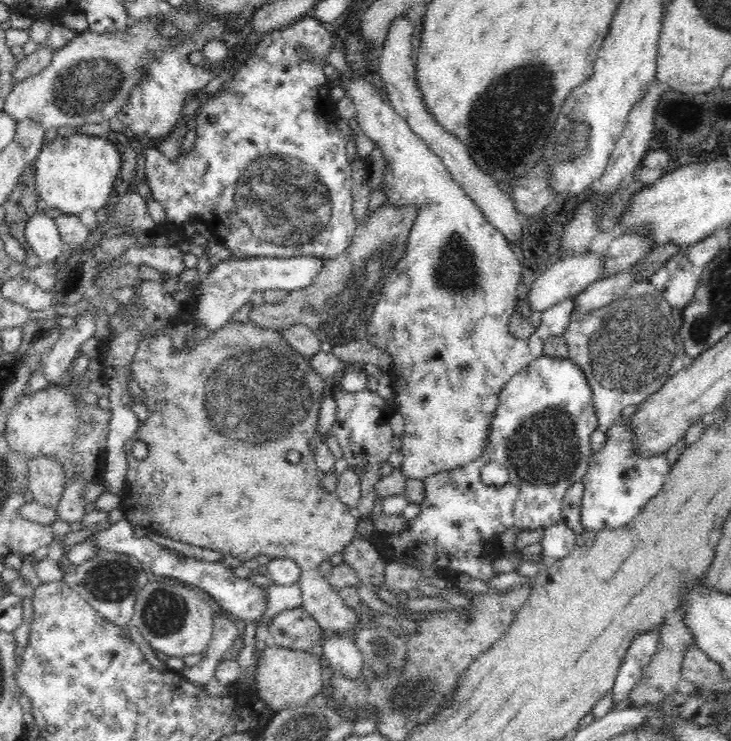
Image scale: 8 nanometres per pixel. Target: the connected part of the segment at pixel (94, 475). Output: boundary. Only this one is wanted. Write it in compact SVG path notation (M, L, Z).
M50 383L46 388L26 393L18 398L19 404L9 410L5 422L5 439L15 452L34 457L48 457L57 460L65 472L66 484L77 476L86 483L101 480L105 472L105 452L107 446L107 429L110 411L93 404L78 404L72 393L62 385Z

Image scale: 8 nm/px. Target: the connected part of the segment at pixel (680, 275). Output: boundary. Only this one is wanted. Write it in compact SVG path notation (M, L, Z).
M678 253L657 269L649 282L662 293L672 308L684 308L695 295L699 274L687 255Z

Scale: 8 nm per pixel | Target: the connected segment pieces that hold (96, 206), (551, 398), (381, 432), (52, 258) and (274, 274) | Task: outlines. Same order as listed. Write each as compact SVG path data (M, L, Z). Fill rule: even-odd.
M75 133L73 135L66 137L58 136L54 138L54 140L50 140L49 142L44 142L42 150L38 155L35 165L35 183L36 183L36 192L38 193L38 197L46 207L51 209L59 210L62 215L80 215L84 210L92 209L94 211L99 211L101 208L104 208L106 204L108 204L108 199L110 194L114 192L114 187L116 187L118 183L118 177L120 177L120 169L122 166L123 158L122 158L122 147L121 146L114 146L112 143L100 136L93 136L93 135L85 135L81 133Z
M542 355L540 358L533 360L528 366L525 366L512 376L510 380L505 384L504 390L500 395L498 408L496 408L496 418L492 420L490 424L490 432L488 438L488 446L484 448L484 454L476 460L472 460L470 464L464 464L462 468L456 468L456 470L450 470L446 472L438 472L438 474L432 474L433 476L428 476L428 479L425 479L425 498L419 504L420 511L419 515L416 518L410 520L408 527L404 532L394 532L392 536L389 534L382 534L377 531L373 533L371 540L374 543L374 546L378 549L378 552L388 561L397 561L401 563L406 563L413 567L414 562L423 561L427 566L434 568L437 575L445 576L448 580L451 580L452 576L458 575L462 572L464 574L469 574L472 578L480 578L485 582L489 578L497 575L497 572L494 572L492 563L498 558L504 557L504 550L500 549L500 542L502 542L502 534L508 528L516 526L516 528L523 529L545 529L547 526L552 526L554 523L562 520L562 500L564 500L564 494L566 490L570 488L573 484L577 482L582 482L586 477L588 466L591 460L591 436L594 430L598 429L599 420L596 414L596 407L592 402L592 389L588 384L588 379L584 375L584 371L574 363L570 357L560 358L553 357L548 355ZM495 462L498 466L506 468L508 470L510 478L504 486L496 488L496 486L486 486L482 483L480 472L486 464Z
M331 387L331 394L337 404L336 416L331 433L341 447L343 458L348 462L349 467L360 469L360 491L361 497L356 510L362 517L368 518L376 502L376 486L381 480L380 468L382 462L386 462L394 448L392 439L395 437L390 429L389 420L393 415L386 399L368 389L350 392Z
M44 212L36 213L30 218L24 230L24 237L30 245L29 249L44 263L56 262L66 248L56 220L46 216Z
M232 256L229 260L221 261L214 259L211 270L196 286L195 318L197 318L197 322L204 323L204 327L211 334L230 321L232 316L249 302L250 296L254 292L270 289L300 290L310 286L324 268L323 260L316 256L299 256L288 259L251 257L251 259L240 259Z

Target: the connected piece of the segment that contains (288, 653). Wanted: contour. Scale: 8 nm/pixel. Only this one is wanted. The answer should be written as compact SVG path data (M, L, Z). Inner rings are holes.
M265 647L255 664L256 695L272 709L282 711L308 704L324 688L323 659L318 652L297 651L284 647Z

